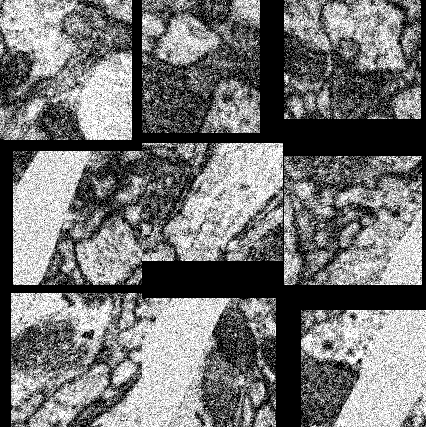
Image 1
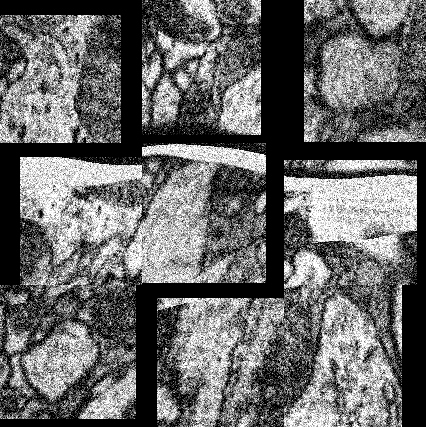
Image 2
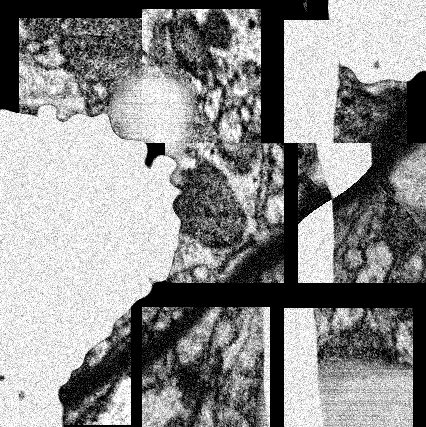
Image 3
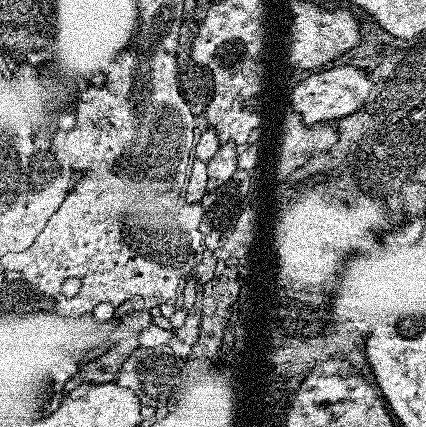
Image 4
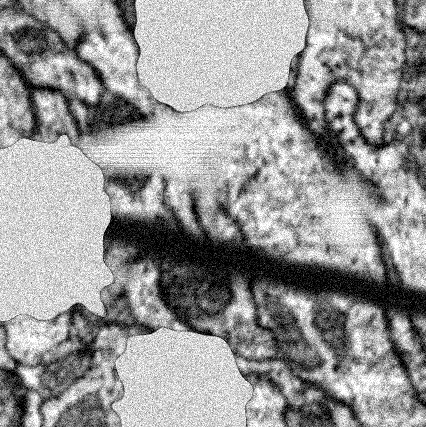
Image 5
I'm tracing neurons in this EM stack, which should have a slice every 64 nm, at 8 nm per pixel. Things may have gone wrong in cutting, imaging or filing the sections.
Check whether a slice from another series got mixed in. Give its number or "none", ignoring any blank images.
5

